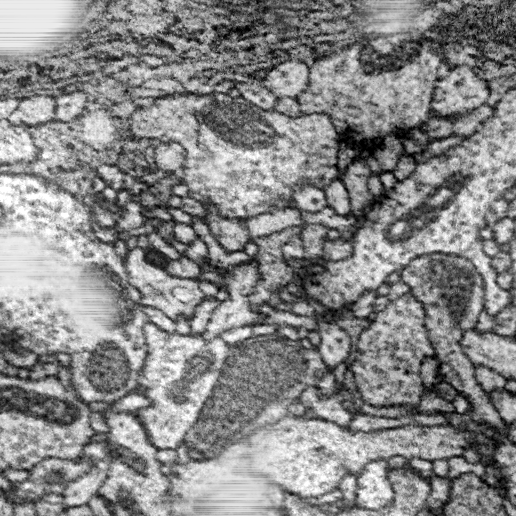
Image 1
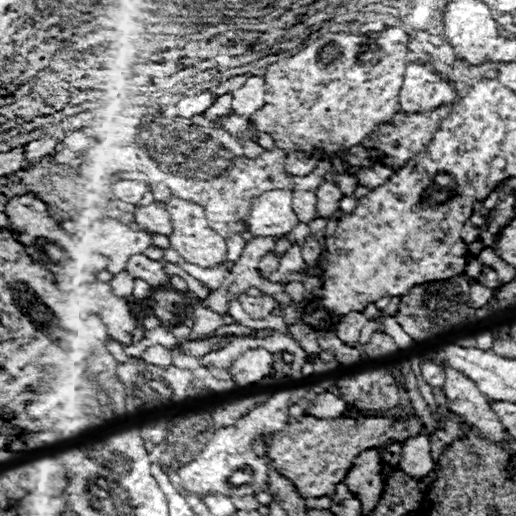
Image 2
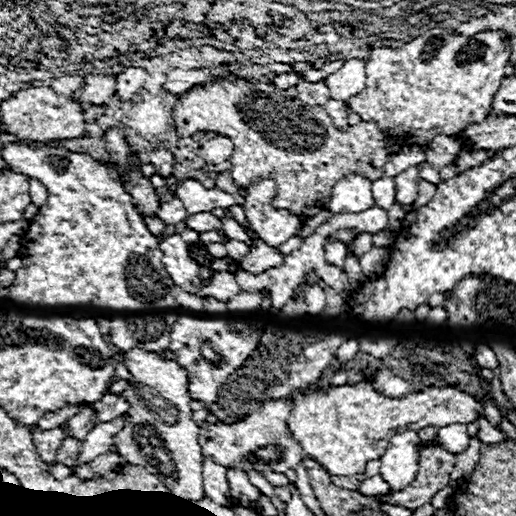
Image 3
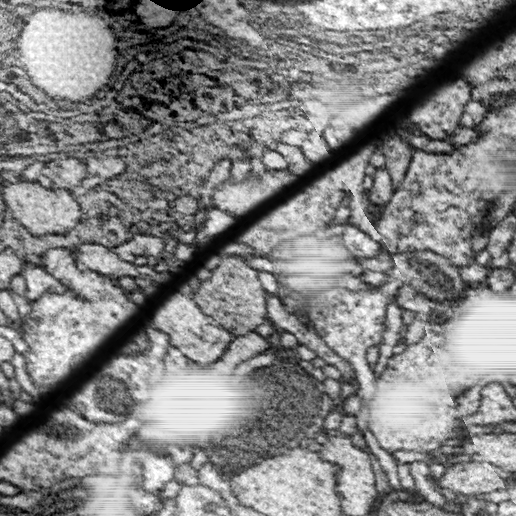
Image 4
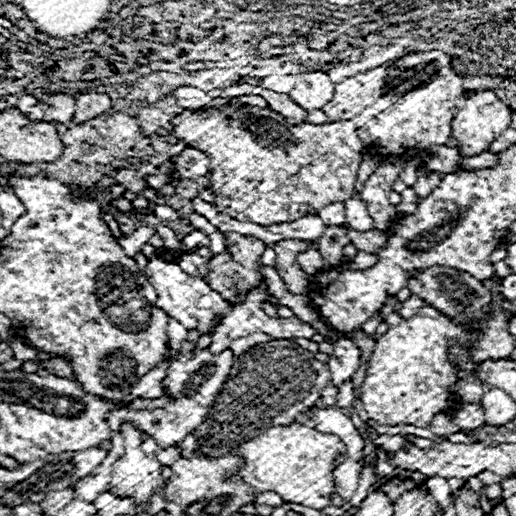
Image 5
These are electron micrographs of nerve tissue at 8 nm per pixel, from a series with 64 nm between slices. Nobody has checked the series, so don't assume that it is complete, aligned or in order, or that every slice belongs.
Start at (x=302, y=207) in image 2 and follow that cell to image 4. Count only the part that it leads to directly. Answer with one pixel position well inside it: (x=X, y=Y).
(x=355, y=241)

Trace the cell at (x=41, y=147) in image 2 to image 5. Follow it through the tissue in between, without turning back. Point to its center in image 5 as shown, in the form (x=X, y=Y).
(x=89, y=106)

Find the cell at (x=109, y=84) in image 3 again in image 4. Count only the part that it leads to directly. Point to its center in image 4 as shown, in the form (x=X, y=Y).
(x=61, y=172)

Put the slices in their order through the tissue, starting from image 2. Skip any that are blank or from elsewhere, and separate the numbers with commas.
2, 3, 1, 5, 4

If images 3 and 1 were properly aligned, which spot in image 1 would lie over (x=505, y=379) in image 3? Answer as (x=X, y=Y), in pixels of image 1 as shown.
(x=470, y=414)

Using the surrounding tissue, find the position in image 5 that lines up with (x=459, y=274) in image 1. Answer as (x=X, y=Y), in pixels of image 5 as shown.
(x=473, y=293)

